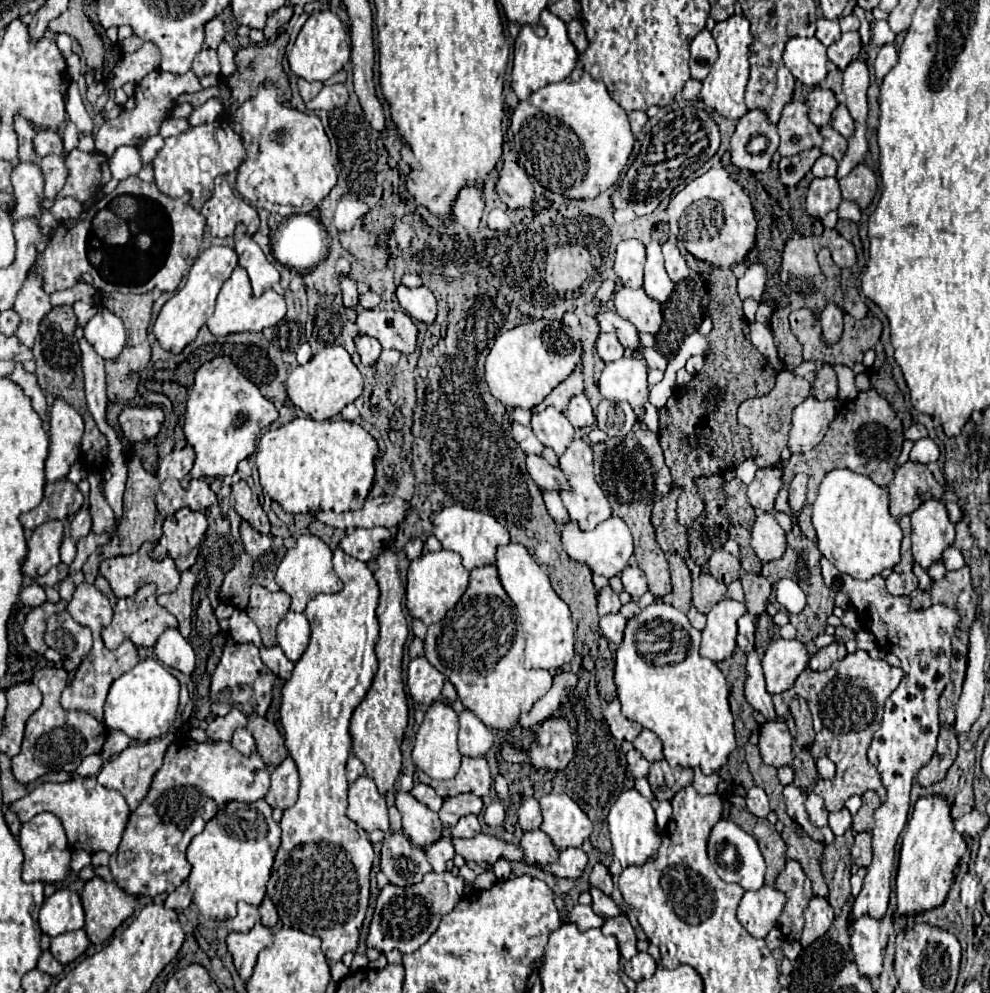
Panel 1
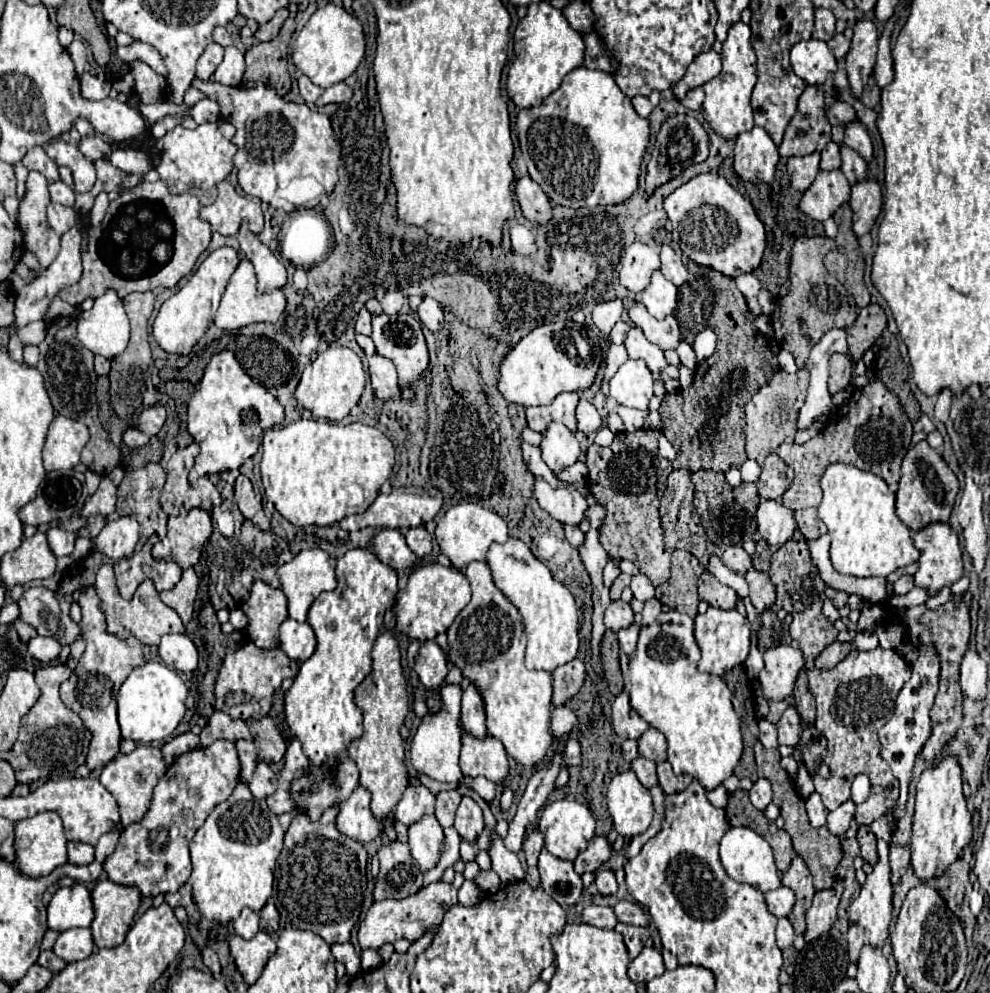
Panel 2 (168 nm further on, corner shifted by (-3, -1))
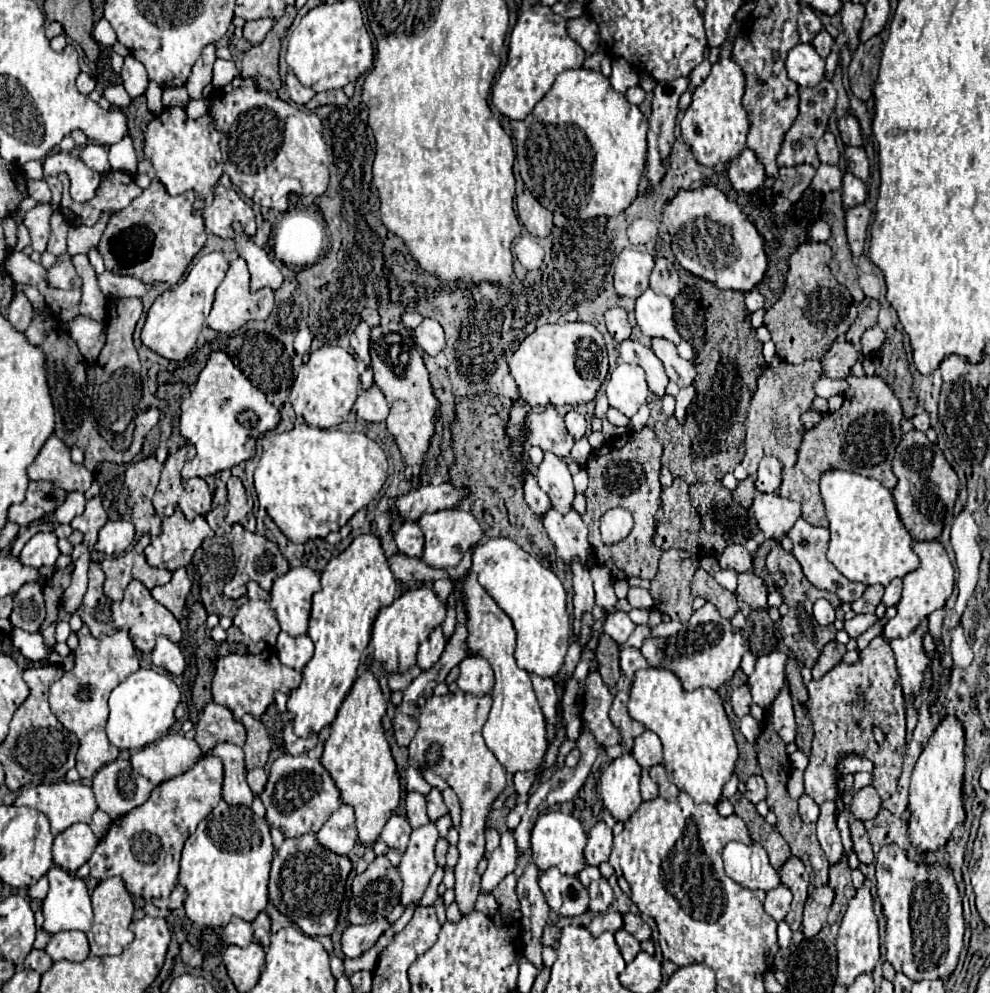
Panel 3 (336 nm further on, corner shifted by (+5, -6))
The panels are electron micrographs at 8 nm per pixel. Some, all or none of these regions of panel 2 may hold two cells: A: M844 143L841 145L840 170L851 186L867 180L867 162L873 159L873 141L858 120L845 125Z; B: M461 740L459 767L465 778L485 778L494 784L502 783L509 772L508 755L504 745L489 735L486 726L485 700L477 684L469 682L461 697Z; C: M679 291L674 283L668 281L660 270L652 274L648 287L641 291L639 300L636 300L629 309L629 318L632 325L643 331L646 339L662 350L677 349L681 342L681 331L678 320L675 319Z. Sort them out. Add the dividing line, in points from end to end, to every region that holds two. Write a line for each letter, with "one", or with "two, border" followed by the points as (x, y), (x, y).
A: two, border (844, 144), (852, 148), (866, 162)
B: two, border (462, 728), (479, 737), (487, 734)
C: two, border (639, 299), (645, 308), (658, 319), (670, 314), (674, 316)

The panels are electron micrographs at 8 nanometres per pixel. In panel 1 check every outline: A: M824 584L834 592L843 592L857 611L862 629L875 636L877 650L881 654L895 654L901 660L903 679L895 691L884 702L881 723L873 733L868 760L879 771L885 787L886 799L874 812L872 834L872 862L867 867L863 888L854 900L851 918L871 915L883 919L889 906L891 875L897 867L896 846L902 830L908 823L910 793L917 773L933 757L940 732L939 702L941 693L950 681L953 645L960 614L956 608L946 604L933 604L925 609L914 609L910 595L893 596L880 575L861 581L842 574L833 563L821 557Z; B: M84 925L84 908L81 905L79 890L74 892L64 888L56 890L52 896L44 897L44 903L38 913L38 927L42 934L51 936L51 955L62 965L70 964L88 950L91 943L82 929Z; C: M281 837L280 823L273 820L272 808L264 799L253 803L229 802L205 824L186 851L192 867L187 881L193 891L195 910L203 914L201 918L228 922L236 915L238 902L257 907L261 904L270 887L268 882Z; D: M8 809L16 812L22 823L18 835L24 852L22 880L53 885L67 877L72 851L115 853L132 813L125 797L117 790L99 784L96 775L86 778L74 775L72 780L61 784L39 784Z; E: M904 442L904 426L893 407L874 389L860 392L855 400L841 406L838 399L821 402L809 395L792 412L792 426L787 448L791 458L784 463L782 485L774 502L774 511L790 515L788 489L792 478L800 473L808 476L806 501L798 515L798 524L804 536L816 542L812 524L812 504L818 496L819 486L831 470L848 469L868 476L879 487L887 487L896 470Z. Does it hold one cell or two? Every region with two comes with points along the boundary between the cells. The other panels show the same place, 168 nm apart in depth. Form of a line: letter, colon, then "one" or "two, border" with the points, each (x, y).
A: one
B: two, border (81, 929), (66, 931), (51, 938)
C: one
D: two, border (22, 823), (37, 813), (50, 811), (62, 825), (68, 846), (72, 850)
E: two, border (839, 405), (835, 417), (828, 425), (820, 442), (808, 451), (792, 455)

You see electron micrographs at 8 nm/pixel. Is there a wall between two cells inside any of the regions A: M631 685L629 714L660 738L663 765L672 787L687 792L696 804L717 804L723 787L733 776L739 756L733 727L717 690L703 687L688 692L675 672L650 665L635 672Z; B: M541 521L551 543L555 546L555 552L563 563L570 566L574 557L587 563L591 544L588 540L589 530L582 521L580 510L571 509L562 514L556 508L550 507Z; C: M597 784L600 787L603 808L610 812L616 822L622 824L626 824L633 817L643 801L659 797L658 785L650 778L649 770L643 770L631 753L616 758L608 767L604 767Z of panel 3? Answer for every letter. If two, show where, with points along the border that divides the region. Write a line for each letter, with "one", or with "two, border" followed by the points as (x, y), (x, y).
A: one
B: one
C: two, border (642, 768), (638, 789), (643, 800)

